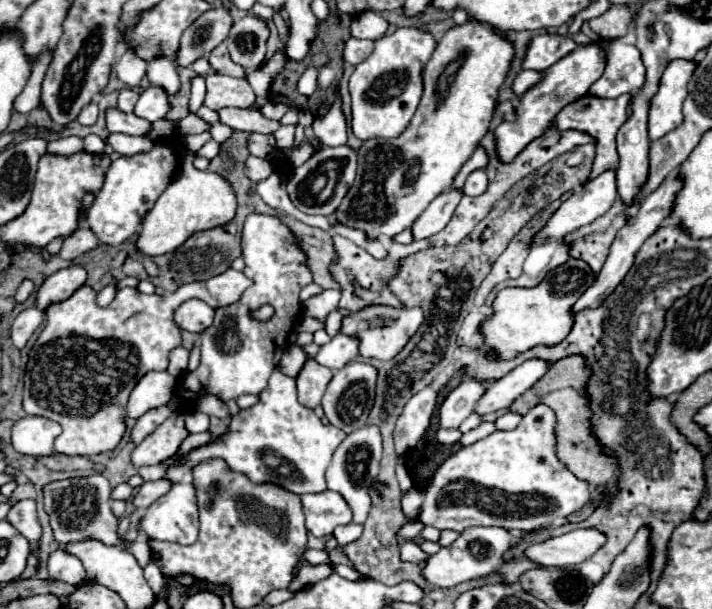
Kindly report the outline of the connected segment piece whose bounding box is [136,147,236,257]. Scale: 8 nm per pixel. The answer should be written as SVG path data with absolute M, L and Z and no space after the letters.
M180 147L182 161L182 177L166 187L166 191L158 197L154 207L144 215L142 231L136 241L136 249L142 255L158 257L176 251L188 237L198 231L214 229L228 223L236 213L236 197L232 187L224 177L212 171L198 171L192 167L192 153L186 147Z

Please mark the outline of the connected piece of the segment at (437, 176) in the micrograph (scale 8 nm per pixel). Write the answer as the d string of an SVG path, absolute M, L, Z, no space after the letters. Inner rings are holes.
M468 21L446 31L424 69L424 93L412 121L396 139L362 143L356 183L348 189L334 219L350 229L364 231L368 241L410 229L428 203L450 189L460 167L488 133L498 89L512 57L512 43L482 23Z

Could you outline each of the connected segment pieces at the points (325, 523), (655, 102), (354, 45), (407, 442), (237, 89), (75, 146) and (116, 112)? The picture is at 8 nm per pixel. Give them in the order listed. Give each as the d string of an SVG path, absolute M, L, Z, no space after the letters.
M336 491L308 493L304 497L304 515L306 529L316 537L332 535L334 527L346 525L352 519L352 511L346 499Z
M672 61L660 81L660 89L650 103L648 137L650 141L662 139L666 133L676 129L682 121L682 103L688 95L688 81L694 73L694 61Z
M350 37L344 45L344 61L350 65L358 65L364 59L368 59L368 55L372 53L372 47L374 47L374 41L370 41L370 39Z
M426 387L406 403L402 415L398 417L396 429L394 429L396 453L408 451L420 441L420 437L430 425L432 411L436 407L436 395L438 395L436 389Z
M216 71L206 77L204 105L208 109L218 111L222 107L250 107L254 99L256 95L246 79L234 79Z
M60 137L56 141L51 141L47 146L47 153L52 155L65 155L69 156L84 149L82 145L82 137Z
M110 109L106 113L106 125L110 131L120 131L126 135L146 135L152 129L152 123L136 117L134 113L124 113L120 109Z

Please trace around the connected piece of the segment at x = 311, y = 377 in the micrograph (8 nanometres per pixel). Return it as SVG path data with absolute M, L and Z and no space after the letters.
M306 361L302 371L296 377L298 401L311 409L320 405L328 381L332 379L332 371L328 367L318 365L316 361Z

